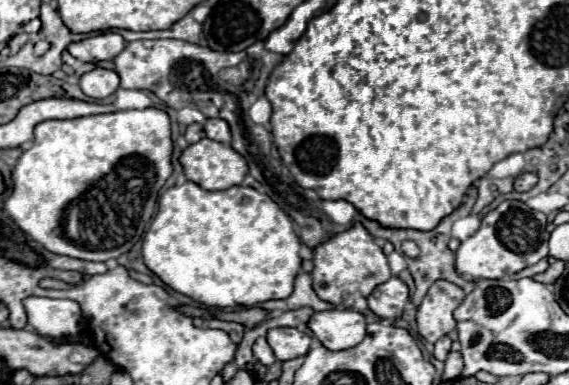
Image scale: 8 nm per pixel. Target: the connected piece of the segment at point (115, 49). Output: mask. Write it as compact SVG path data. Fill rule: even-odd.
M103 32L97 36L91 36L83 42L75 42L69 46L69 54L75 56L81 62L105 62L105 60L113 60L115 56L119 56L119 52L123 52L123 36L117 32Z

